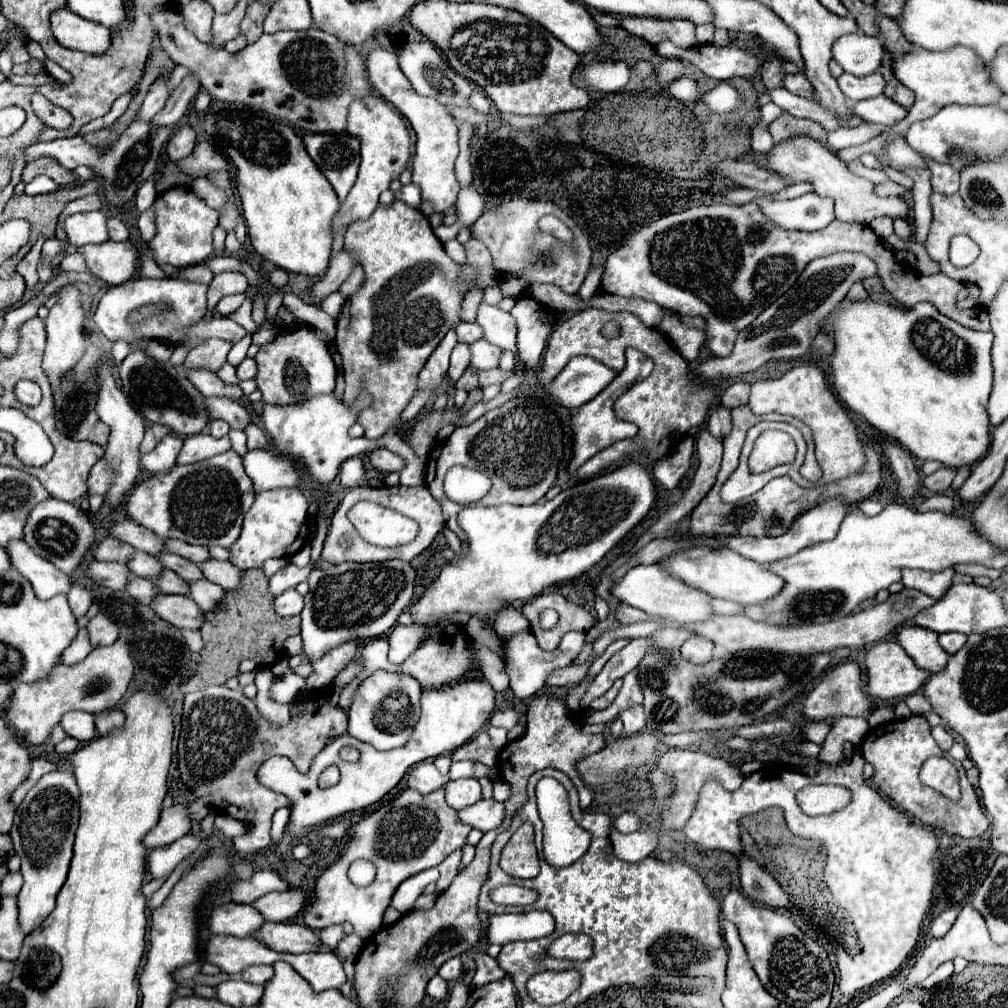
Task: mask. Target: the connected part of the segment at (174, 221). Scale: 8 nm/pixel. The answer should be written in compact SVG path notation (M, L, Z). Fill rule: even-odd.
M173 186L161 192L153 204L157 232L149 242L149 248L157 264L171 264L175 268L187 268L205 262L213 248L211 236L219 220L219 212L209 208L189 186Z

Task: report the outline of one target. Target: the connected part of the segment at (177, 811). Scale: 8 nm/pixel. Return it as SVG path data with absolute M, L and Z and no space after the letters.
M175 804L171 808L165 808L161 812L159 824L145 836L145 846L147 848L157 848L157 846L167 846L181 836L189 834L191 830L191 816L189 816L189 806L185 804Z

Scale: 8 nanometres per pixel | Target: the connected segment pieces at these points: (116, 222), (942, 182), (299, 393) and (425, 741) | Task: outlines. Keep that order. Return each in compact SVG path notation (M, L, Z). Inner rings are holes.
M109 218L107 230L109 230L109 240L127 240L129 238L129 232L119 218Z
M923 156L927 166L931 168L931 184L935 188L935 192L939 194L955 194L959 190L960 179L959 172L955 172L951 166L947 164L941 164L941 162L935 162L927 156Z
M309 328L291 330L283 336L277 336L273 342L263 344L255 360L259 364L255 382L257 388L263 392L263 402L267 404L291 406L335 390L335 378L337 378L335 362L329 354L327 344L321 342Z
M483 678L477 680L459 680L453 684L447 684L443 688L429 688L421 692L421 718L417 726L413 728L413 734L409 742L401 748L393 748L389 752L379 752L367 742L361 742L349 734L339 736L337 740L331 740L313 760L313 768L309 770L307 776L301 776L295 770L294 764L284 756L273 756L263 762L263 766L257 772L257 778L261 784L273 788L275 792L281 792L293 800L291 808L291 822L287 830L297 836L305 838L309 832L315 830L321 822L345 814L349 810L361 810L367 808L375 802L379 802L397 782L403 778L407 768L413 764L427 760L427 758L437 758L443 752L453 752L465 742L473 738L475 732L481 730L485 720L489 720L493 706L495 706L495 692L491 684ZM341 746L353 746L359 750L359 760L357 762L345 762L339 756ZM337 764L341 770L341 780L339 784L331 788L319 788L317 778L319 774L329 766Z

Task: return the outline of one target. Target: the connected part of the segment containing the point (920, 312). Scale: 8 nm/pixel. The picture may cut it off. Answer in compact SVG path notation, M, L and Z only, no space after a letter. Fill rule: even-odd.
M871 298L841 300L839 306L821 322L821 332L827 332L835 344L831 368L839 398L869 424L883 430L903 448L923 460L939 460L943 466L971 466L987 454L989 448L989 418L987 400L993 384L991 346L993 332L973 332L947 316L939 314L929 302L915 308L899 308ZM921 332L919 340L915 340Z

